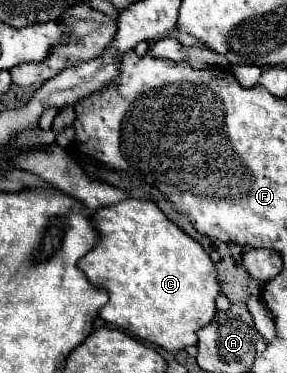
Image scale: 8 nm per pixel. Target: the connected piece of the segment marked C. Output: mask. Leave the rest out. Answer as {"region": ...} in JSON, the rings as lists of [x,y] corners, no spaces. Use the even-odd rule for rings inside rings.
{"region":[[[126,198],[114,206],[104,206],[92,214],[94,228],[98,232],[98,244],[80,258],[78,266],[86,274],[92,286],[104,288],[110,296],[108,304],[100,308],[98,316],[112,326],[132,332],[136,338],[152,342],[164,350],[182,350],[198,342],[196,332],[208,326],[216,314],[216,296],[220,294],[218,278],[210,256],[204,248],[178,226],[174,226],[154,202]]]}

